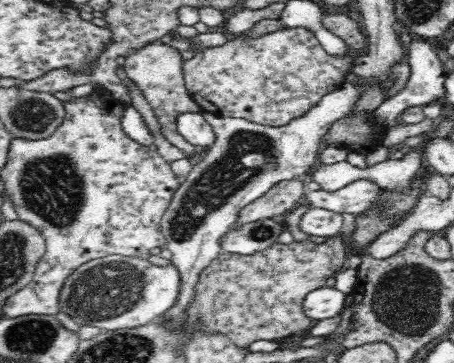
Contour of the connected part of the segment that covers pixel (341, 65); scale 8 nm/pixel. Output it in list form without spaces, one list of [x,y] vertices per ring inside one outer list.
[[[286,27],[282,30],[263,34],[256,38],[248,37],[248,35],[244,34],[238,35],[237,38],[228,40],[228,42],[222,44],[222,46],[205,48],[200,52],[196,52],[194,58],[183,63],[183,74],[188,95],[194,99],[206,113],[212,113],[217,117],[242,118],[243,120],[254,122],[262,126],[278,127],[285,126],[287,123],[293,122],[296,118],[304,117],[309,112],[308,110],[310,110],[312,106],[316,106],[323,97],[339,90],[345,84],[345,76],[353,70],[356,62],[357,58],[353,58],[352,55],[346,55],[346,58],[337,58],[337,56],[328,54],[310,29],[304,27]]]

